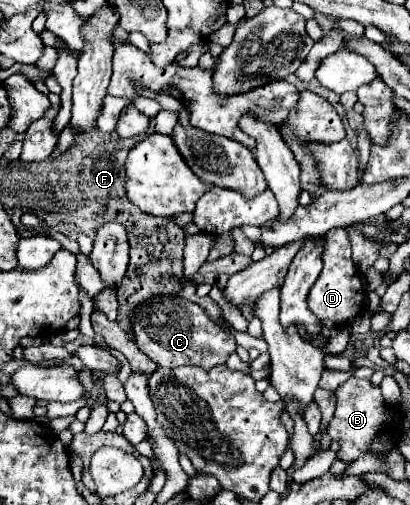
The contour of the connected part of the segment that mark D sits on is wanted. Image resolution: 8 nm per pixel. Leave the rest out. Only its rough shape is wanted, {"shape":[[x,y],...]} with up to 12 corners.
{"shape":[[347,229],[325,235],[309,309],[335,325],[365,307]]}

